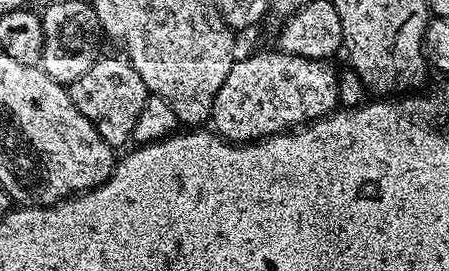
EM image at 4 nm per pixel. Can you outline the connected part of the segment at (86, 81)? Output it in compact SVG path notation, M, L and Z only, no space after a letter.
M100 56L77 80L69 83L69 93L73 104L77 104L77 112L97 128L101 140L105 140L112 148L126 147L132 141L137 128L137 116L141 116L141 108L145 108L149 97L145 88L145 80L137 76L137 68L133 68L126 57L107 58Z

